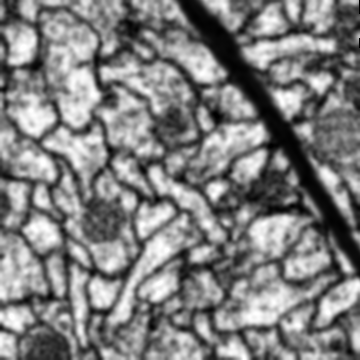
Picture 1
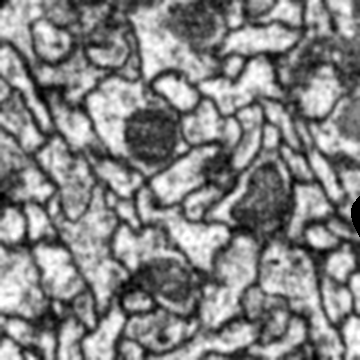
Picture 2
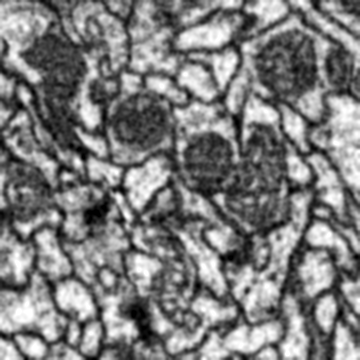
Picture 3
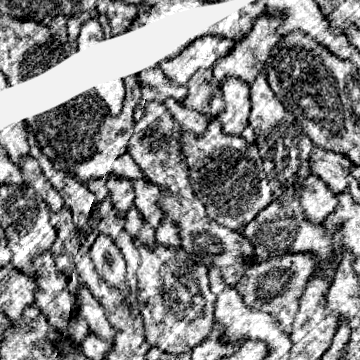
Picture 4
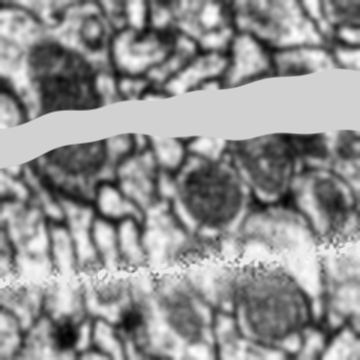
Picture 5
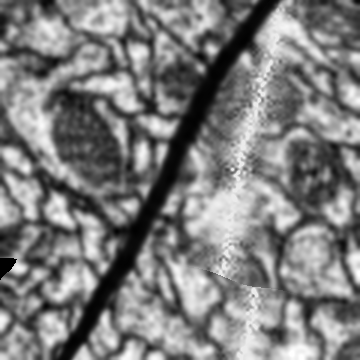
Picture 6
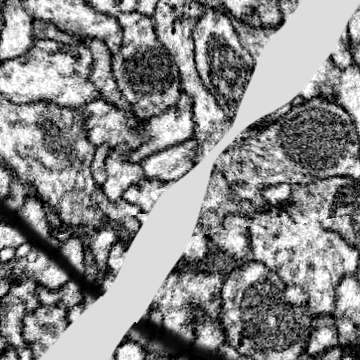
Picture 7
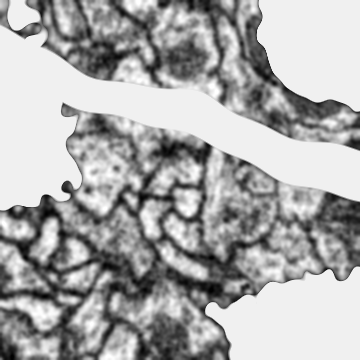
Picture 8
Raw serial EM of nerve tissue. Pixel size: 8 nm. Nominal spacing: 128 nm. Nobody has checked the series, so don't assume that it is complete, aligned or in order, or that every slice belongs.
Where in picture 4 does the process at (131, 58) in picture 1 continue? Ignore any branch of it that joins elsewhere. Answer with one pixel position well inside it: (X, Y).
(156, 143)

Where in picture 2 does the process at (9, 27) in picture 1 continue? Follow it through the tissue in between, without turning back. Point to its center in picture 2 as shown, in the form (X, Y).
(6, 62)

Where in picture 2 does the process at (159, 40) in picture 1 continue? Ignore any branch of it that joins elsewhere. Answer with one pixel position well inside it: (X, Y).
(173, 86)

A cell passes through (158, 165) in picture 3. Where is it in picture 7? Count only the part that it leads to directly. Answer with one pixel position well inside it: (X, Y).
(102, 240)

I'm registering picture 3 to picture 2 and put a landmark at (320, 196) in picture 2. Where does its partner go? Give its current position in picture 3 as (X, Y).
(311, 181)

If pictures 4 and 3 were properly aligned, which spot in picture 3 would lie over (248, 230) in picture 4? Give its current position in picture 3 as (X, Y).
(227, 207)

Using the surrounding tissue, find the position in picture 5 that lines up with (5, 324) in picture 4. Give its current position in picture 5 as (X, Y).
(9, 308)

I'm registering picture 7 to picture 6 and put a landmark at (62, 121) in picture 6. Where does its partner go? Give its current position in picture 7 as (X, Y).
(27, 109)

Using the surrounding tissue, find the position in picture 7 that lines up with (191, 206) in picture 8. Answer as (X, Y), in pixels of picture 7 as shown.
(160, 182)

